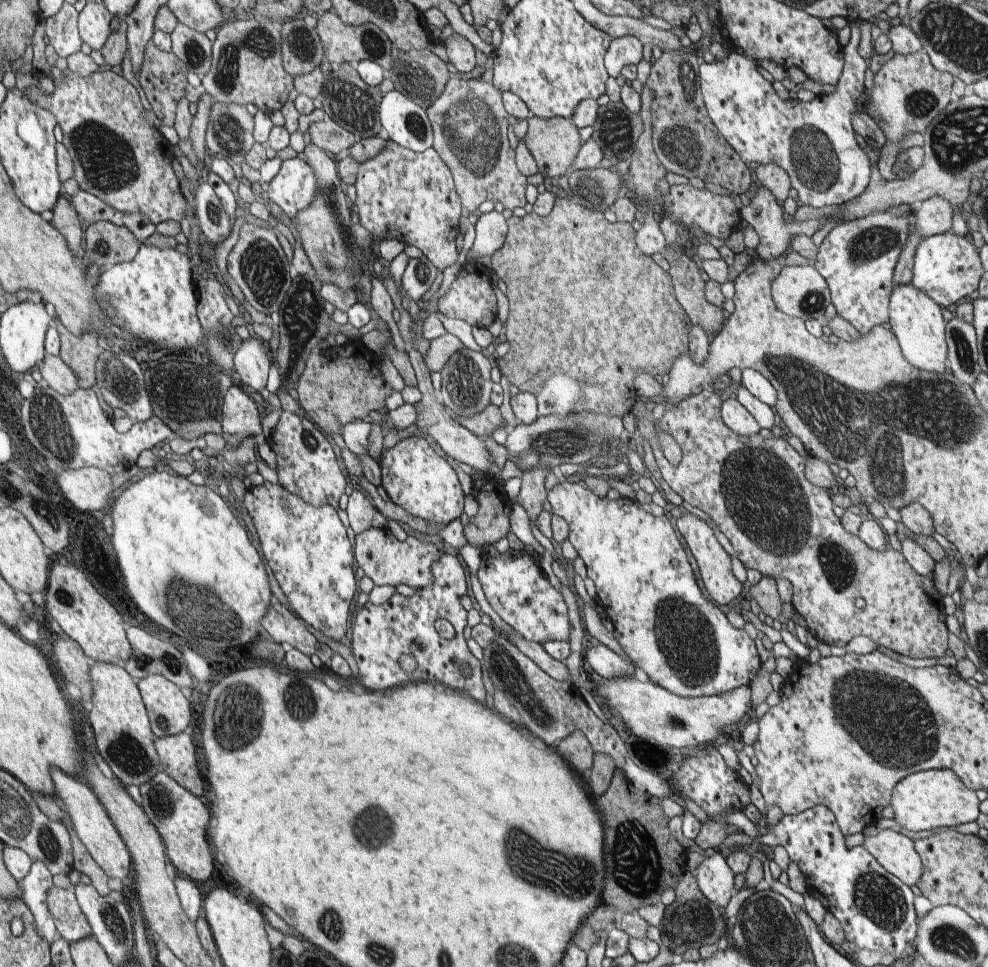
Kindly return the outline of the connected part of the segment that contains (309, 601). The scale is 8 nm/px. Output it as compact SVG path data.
M270 481L246 489L243 506L252 517L264 556L290 606L328 638L345 642L350 604L356 592L355 552L339 514L330 505L309 505L280 483Z

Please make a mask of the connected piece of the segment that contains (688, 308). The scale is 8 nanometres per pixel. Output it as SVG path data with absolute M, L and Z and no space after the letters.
M667 248L662 254L670 263L675 298L688 318L693 324L702 326L708 335L720 332L727 320L727 313L706 300L706 282L702 280L701 268L694 257L687 251L678 256L672 248Z

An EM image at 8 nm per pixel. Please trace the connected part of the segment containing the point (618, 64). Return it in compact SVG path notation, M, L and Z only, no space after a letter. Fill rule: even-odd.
M632 35L612 39L607 51L607 70L612 78L620 76L622 68L628 64L638 65L642 61L642 51L642 42Z

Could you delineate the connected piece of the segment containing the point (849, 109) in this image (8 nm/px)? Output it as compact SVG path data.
M852 23L850 29L852 34L850 42L843 48L845 66L838 84L829 89L828 94L818 91L816 98L810 102L800 102L798 99L782 100L773 90L773 84L758 72L756 62L745 58L742 54L730 52L727 58L714 58L714 62L699 66L698 81L701 94L704 94L704 102L708 110L712 110L712 122L716 124L720 134L728 140L746 165L757 162L759 165L780 166L788 174L791 187L798 192L798 200L801 204L814 208L843 205L860 197L860 194L868 188L869 182L876 176L866 152L856 141L851 124L852 114L857 112L856 102L863 93L864 76L869 63L858 53L860 28Z

